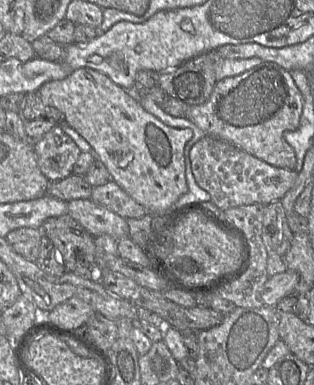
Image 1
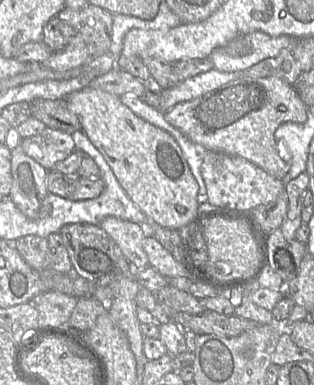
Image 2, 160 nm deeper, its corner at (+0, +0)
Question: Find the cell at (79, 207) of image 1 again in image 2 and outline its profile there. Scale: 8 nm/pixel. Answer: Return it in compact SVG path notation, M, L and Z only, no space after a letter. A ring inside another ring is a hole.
M110 216L103 219L99 226L113 239L135 271L149 266L143 249L145 234L139 224Z

